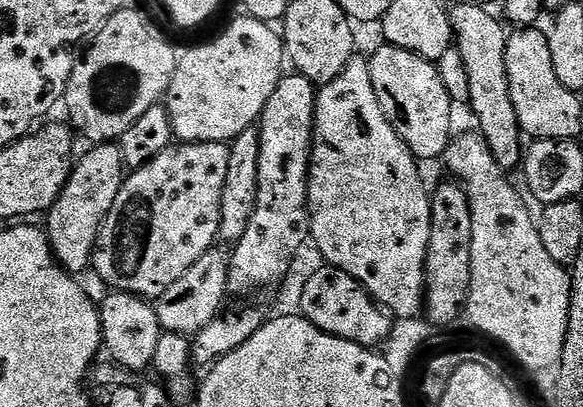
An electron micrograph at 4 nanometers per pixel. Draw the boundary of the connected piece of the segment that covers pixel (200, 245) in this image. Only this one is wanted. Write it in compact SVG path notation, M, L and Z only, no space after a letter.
M172 142L170 147L157 153L153 161L144 167L136 167L124 178L121 185L121 193L117 193L117 201L113 209L107 214L107 219L99 232L99 240L95 243L95 253L91 256L91 267L99 274L99 279L103 283L108 283L108 288L115 291L124 291L127 295L137 295L140 299L148 301L158 301L163 298L163 294L175 281L181 281L205 253L216 246L219 239L219 218L221 217L221 189L225 189L225 172L229 166L229 146L225 143L180 143Z

